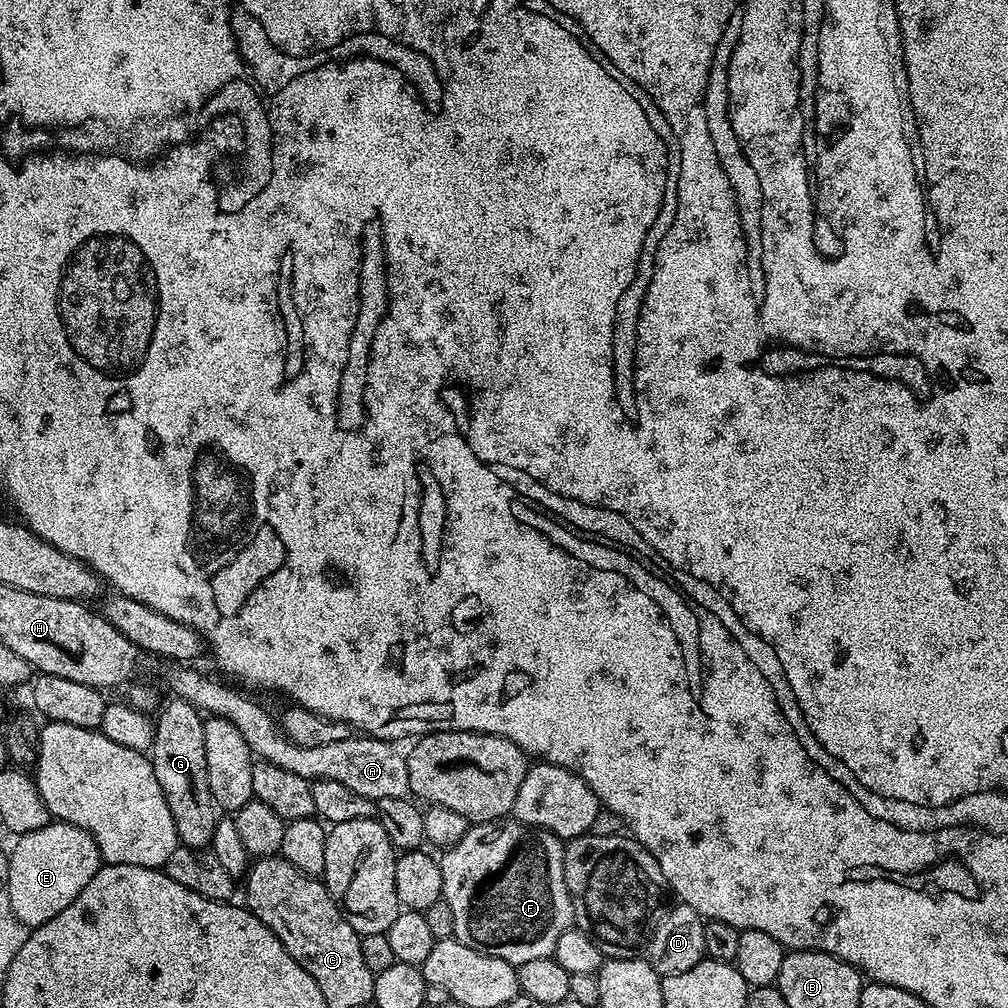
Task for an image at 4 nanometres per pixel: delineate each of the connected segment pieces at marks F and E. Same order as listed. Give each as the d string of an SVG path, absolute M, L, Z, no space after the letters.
M515 818L473 823L467 834L439 857L442 870L442 899L454 914L452 936L479 952L520 965L533 958L552 956L558 937L573 927L572 896L564 877L564 844L545 828L523 824Z
M50 822L42 826L42 830L23 833L20 840L13 846L8 856L8 893L10 906L17 918L24 923L24 927L31 930L50 922L54 914L62 914L82 890L86 890L86 882L94 878L94 874L102 867L100 851L94 838L84 828L63 822Z

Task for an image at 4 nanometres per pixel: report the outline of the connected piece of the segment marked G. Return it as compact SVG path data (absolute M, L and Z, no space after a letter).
M168 698L158 708L160 717L154 720L156 733L152 739L150 759L154 778L158 778L158 786L162 786L162 794L166 798L166 806L170 806L170 814L174 818L177 841L185 848L208 848L214 838L214 826L218 819L218 809L210 794L210 782L206 778L206 738L204 737L204 720L201 713L190 702Z

